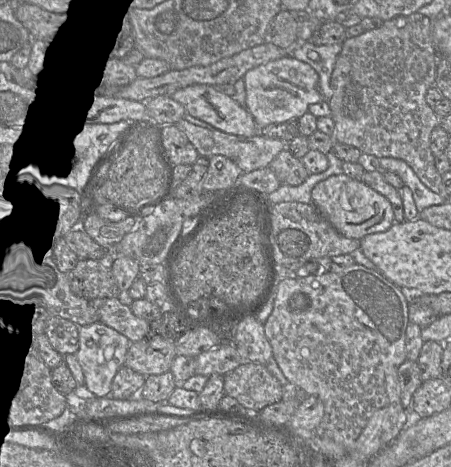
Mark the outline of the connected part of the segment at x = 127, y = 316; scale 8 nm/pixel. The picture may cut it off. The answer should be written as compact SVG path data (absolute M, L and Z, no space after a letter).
M117 297L105 299L99 308L98 321L125 336L130 343L144 339L150 325L148 321L135 316Z

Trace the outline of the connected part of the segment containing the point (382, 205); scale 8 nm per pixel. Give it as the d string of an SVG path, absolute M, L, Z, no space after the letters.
M344 173L332 175L318 182L311 192L312 204L341 235L361 240L363 237L387 231L394 224L390 202L362 180L353 179Z

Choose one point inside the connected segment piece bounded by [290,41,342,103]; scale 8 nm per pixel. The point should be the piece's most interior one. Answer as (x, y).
(322, 59)

